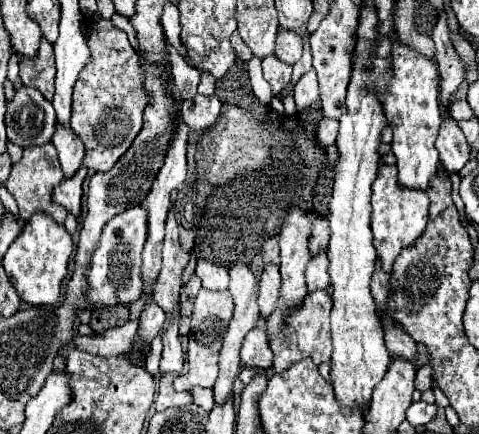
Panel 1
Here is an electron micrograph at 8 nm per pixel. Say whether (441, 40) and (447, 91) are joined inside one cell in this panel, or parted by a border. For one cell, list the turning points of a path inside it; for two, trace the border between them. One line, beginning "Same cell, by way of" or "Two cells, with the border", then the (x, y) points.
Same cell, by way of (447, 75)

